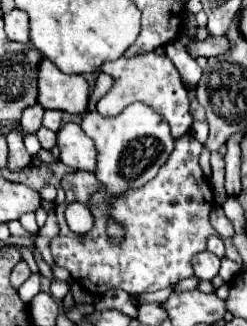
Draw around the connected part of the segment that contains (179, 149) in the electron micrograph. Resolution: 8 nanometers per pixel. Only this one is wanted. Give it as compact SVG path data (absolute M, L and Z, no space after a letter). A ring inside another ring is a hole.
M190 133L185 134L175 140L174 151L170 155L170 161L158 171L158 175L152 181L148 181L140 189L134 189L134 191L130 191L126 195L120 195L120 197L108 197L104 185L100 185L96 181L94 173L86 173L86 171L76 171L74 173L72 171L72 173L64 175L62 177L62 189L66 191L66 201L56 207L56 219L58 219L60 231L50 241L50 251L52 251L52 257L54 257L56 265L68 269L72 279L78 281L84 287L84 291L88 291L94 297L100 297L100 295L104 295L110 289L122 289L128 295L150 293L150 291L164 289L164 287L168 287L172 283L178 283L178 281L182 281L186 277L192 277L194 275L192 263L190 263L192 257L196 253L204 251L206 249L206 241L212 235L216 235L214 227L208 221L208 215L214 209L214 193L212 193L210 181L204 177L204 173L200 169L199 157L202 151L203 145L194 139ZM96 193L102 193L106 197L106 205L108 205L106 209L100 209L100 207L92 205L92 195L96 195ZM74 199L80 201L80 203L86 203L90 207L92 215L94 215L94 227L86 235L76 235L66 225L64 209ZM108 217L114 217L114 219L124 223L126 239L120 245L112 245L108 241L108 237L106 237L104 229L106 229L106 219Z

